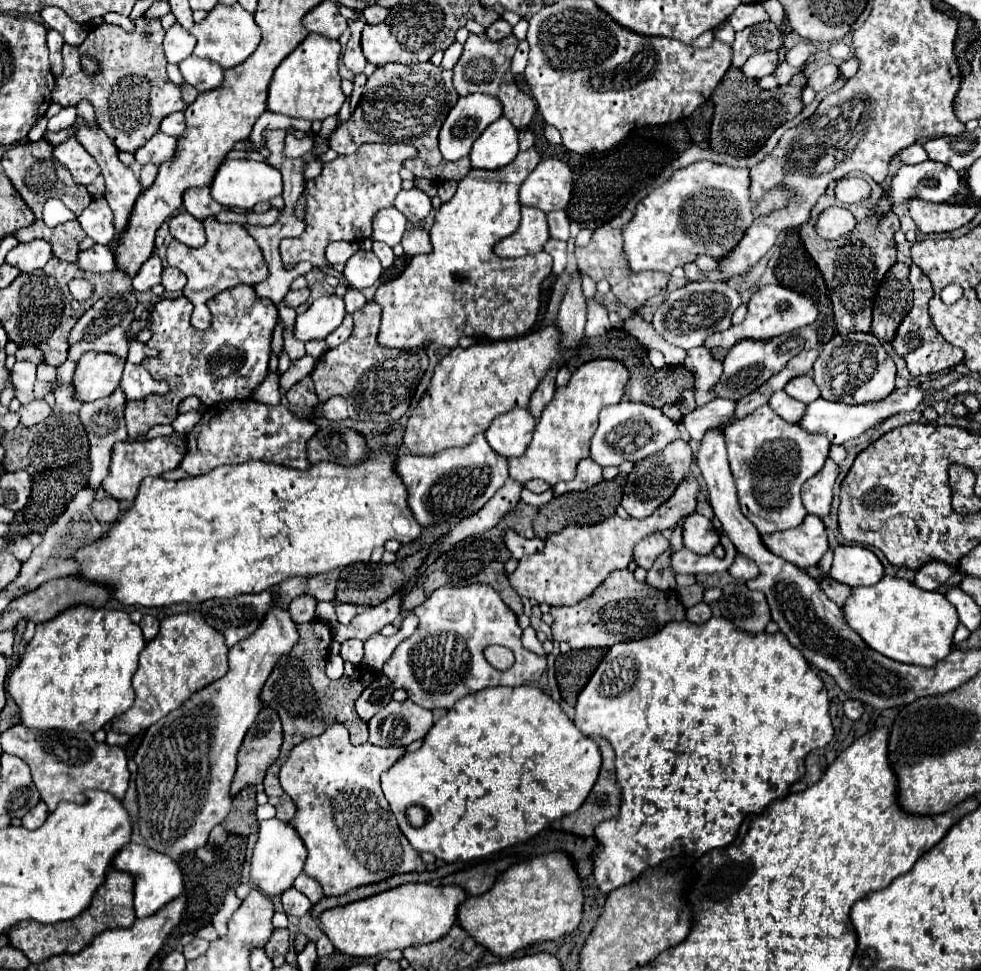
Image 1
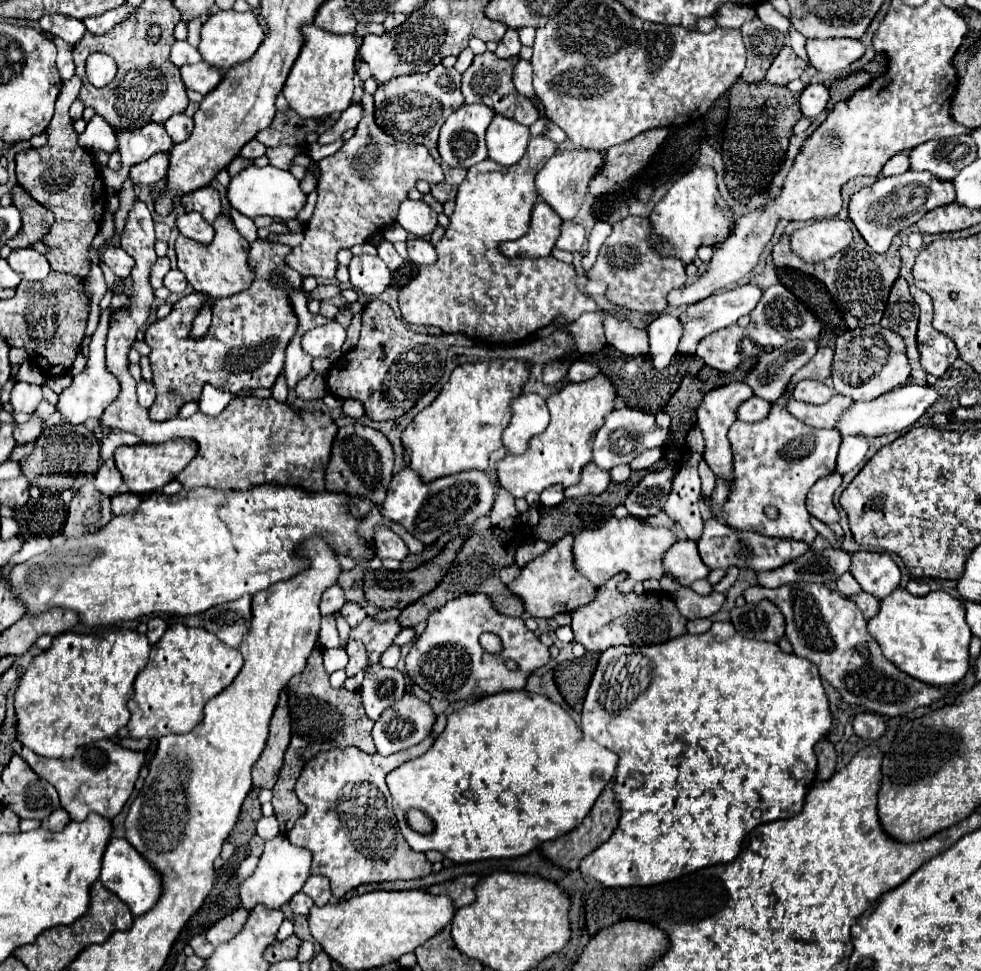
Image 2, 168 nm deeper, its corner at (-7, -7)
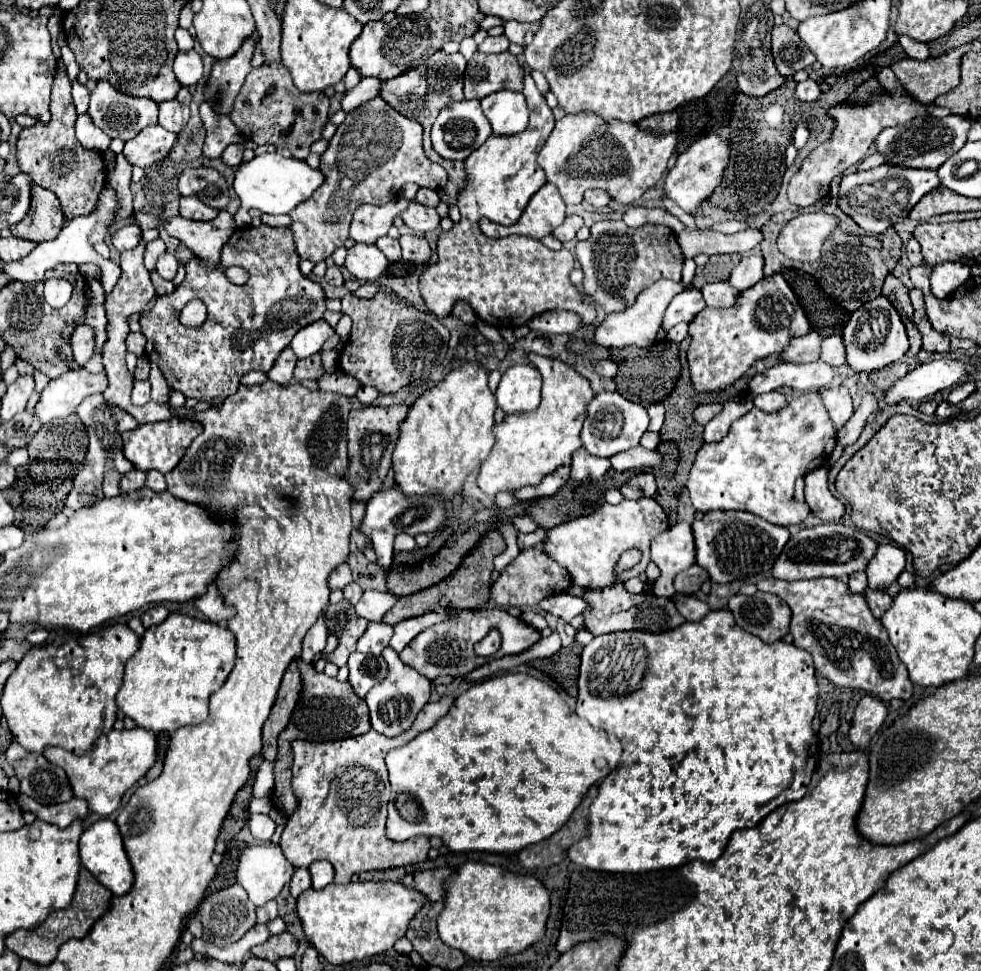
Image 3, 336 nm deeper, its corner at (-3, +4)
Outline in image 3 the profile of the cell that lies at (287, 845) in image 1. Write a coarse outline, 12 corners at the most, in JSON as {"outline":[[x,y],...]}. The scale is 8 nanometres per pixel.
{"outline":[[278,843],[242,851],[236,881],[254,905],[278,897],[294,865]]}

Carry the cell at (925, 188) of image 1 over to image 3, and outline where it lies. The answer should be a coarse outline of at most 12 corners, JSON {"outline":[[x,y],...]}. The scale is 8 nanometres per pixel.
{"outline":[[898,165],[844,175],[838,207],[866,233],[906,219],[938,185]]}

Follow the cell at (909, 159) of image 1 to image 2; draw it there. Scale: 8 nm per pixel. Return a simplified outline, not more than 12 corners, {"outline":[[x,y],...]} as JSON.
{"outline":[[908,154],[892,156],[882,176],[896,176],[908,170]]}

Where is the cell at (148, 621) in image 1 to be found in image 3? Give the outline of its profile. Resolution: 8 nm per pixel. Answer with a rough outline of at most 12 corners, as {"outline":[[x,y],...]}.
{"outline":[[154,605],[142,613],[144,627],[162,623],[166,607]]}

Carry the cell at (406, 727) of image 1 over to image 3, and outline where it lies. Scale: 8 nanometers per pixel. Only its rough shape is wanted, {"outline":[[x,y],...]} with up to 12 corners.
{"outline":[[382,651],[388,677],[368,693],[372,729],[408,731],[428,703],[430,681]]}

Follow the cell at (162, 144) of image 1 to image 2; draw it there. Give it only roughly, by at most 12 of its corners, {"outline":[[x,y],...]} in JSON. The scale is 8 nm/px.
{"outline":[[146,124],[132,132],[116,132],[122,168],[104,170],[112,190],[126,180],[132,164],[174,142],[164,124]]}

